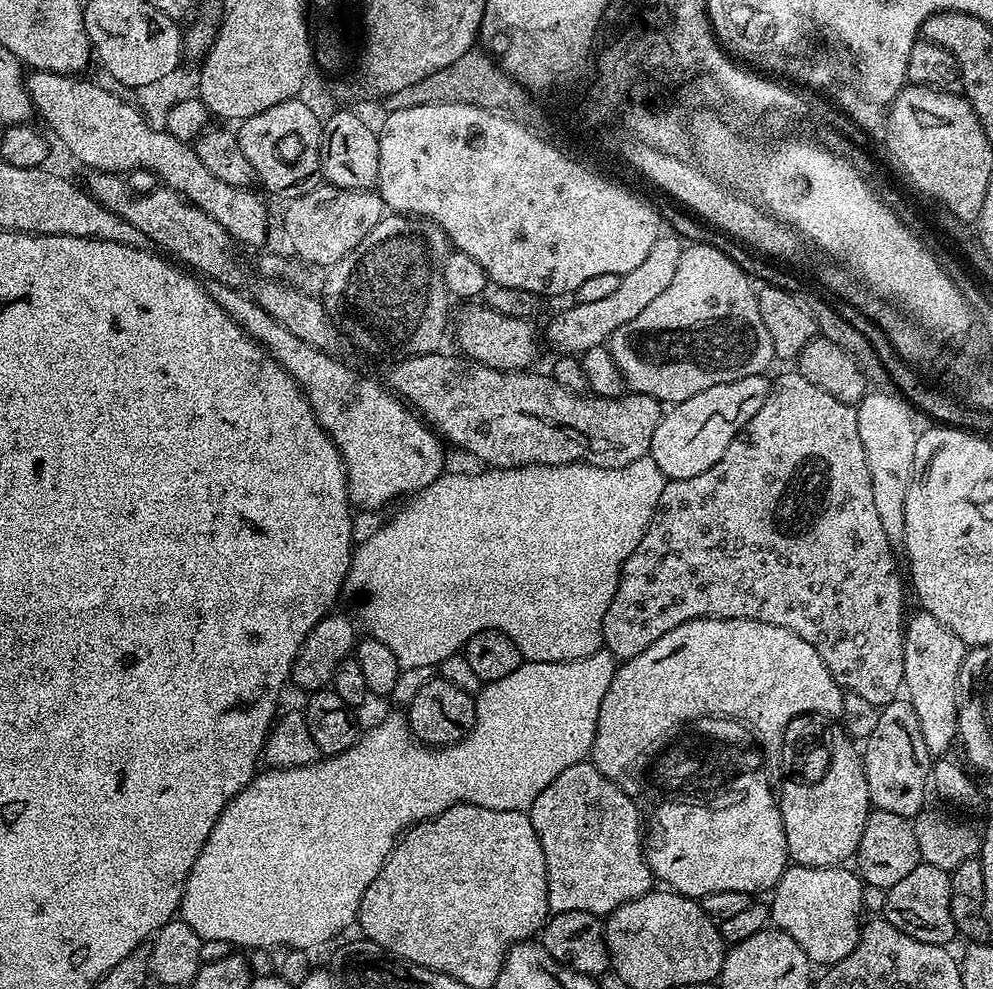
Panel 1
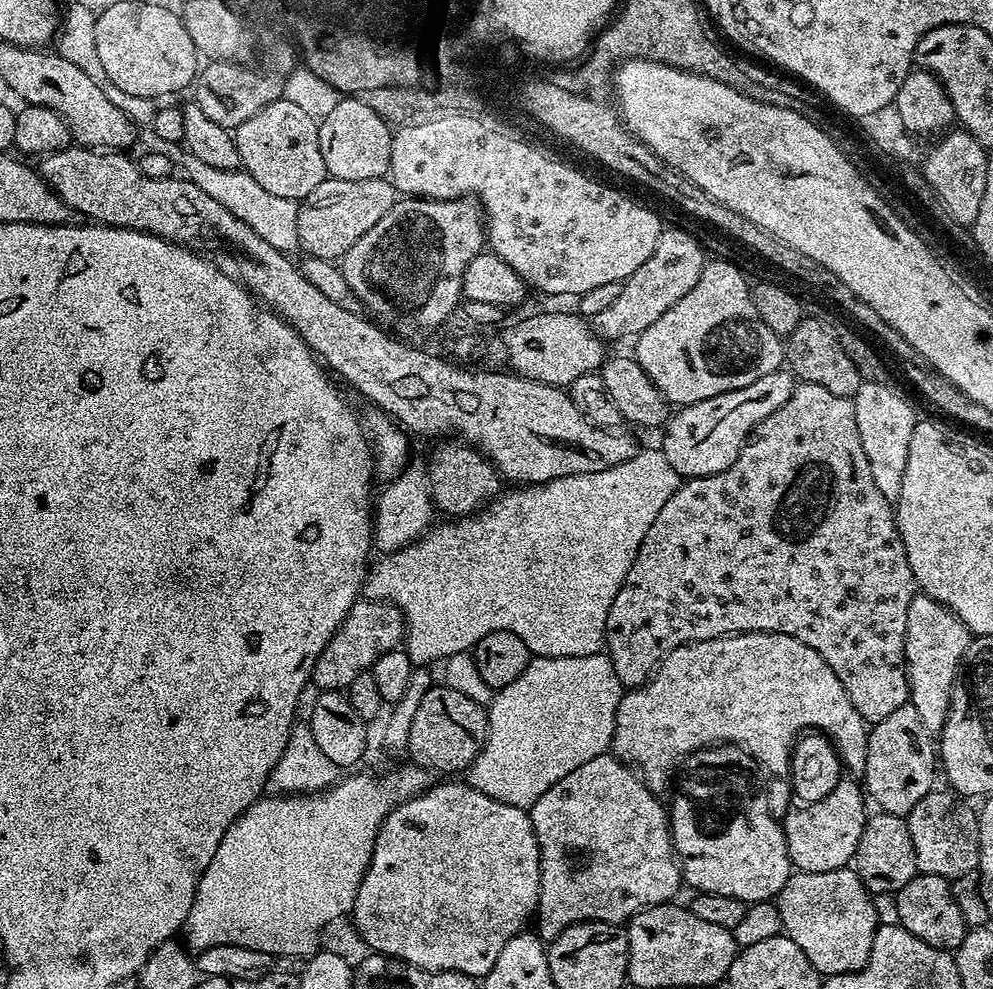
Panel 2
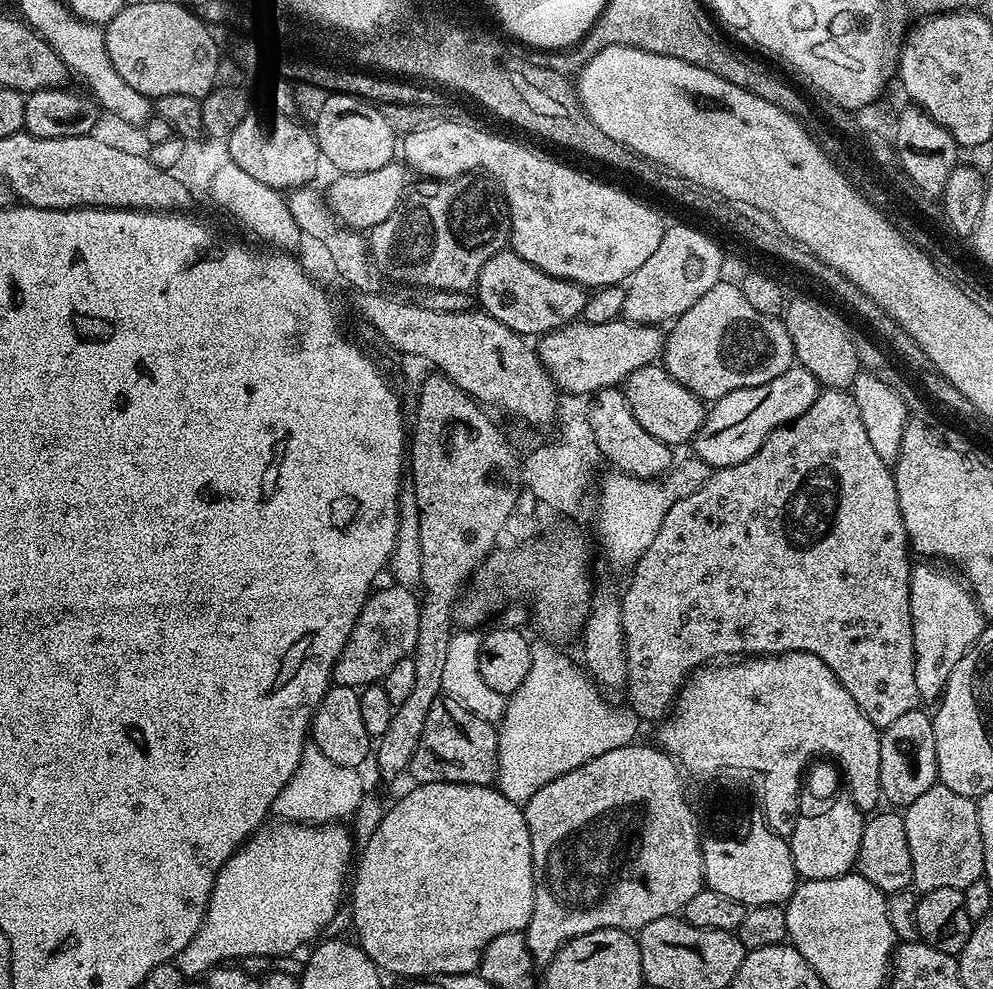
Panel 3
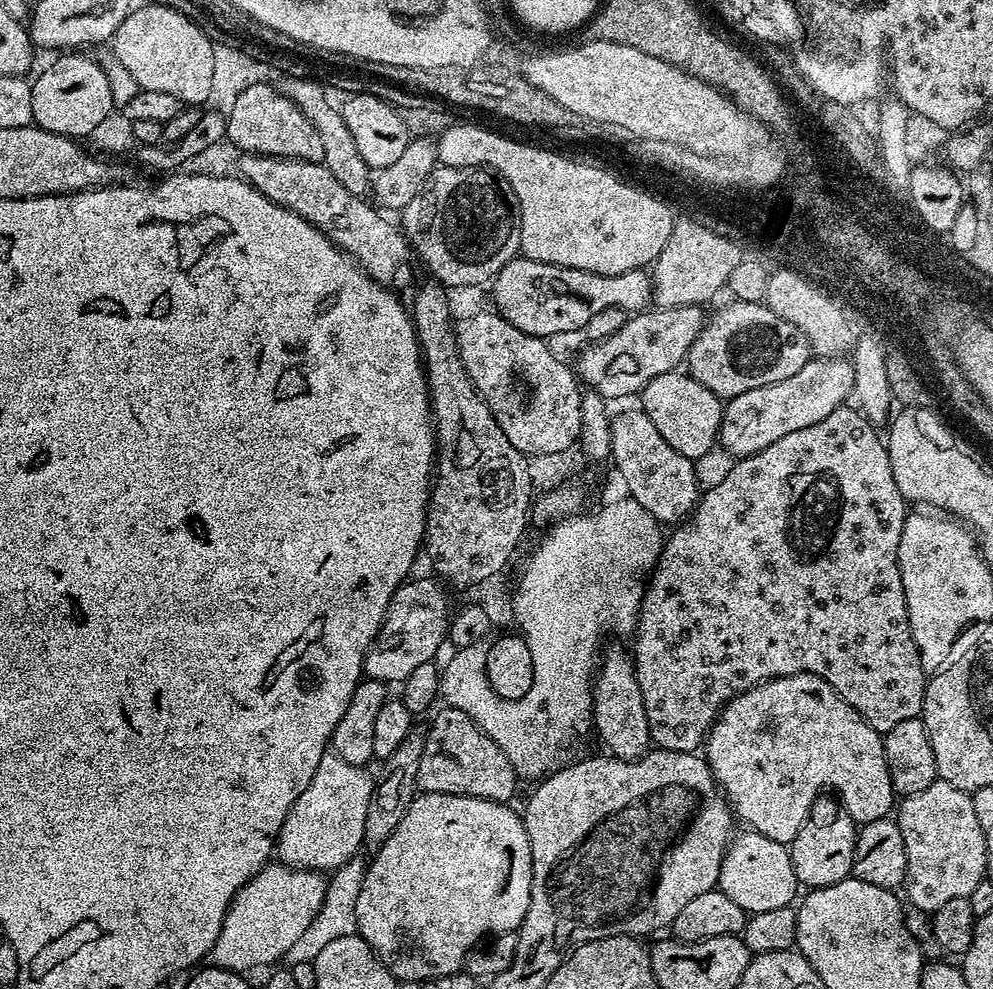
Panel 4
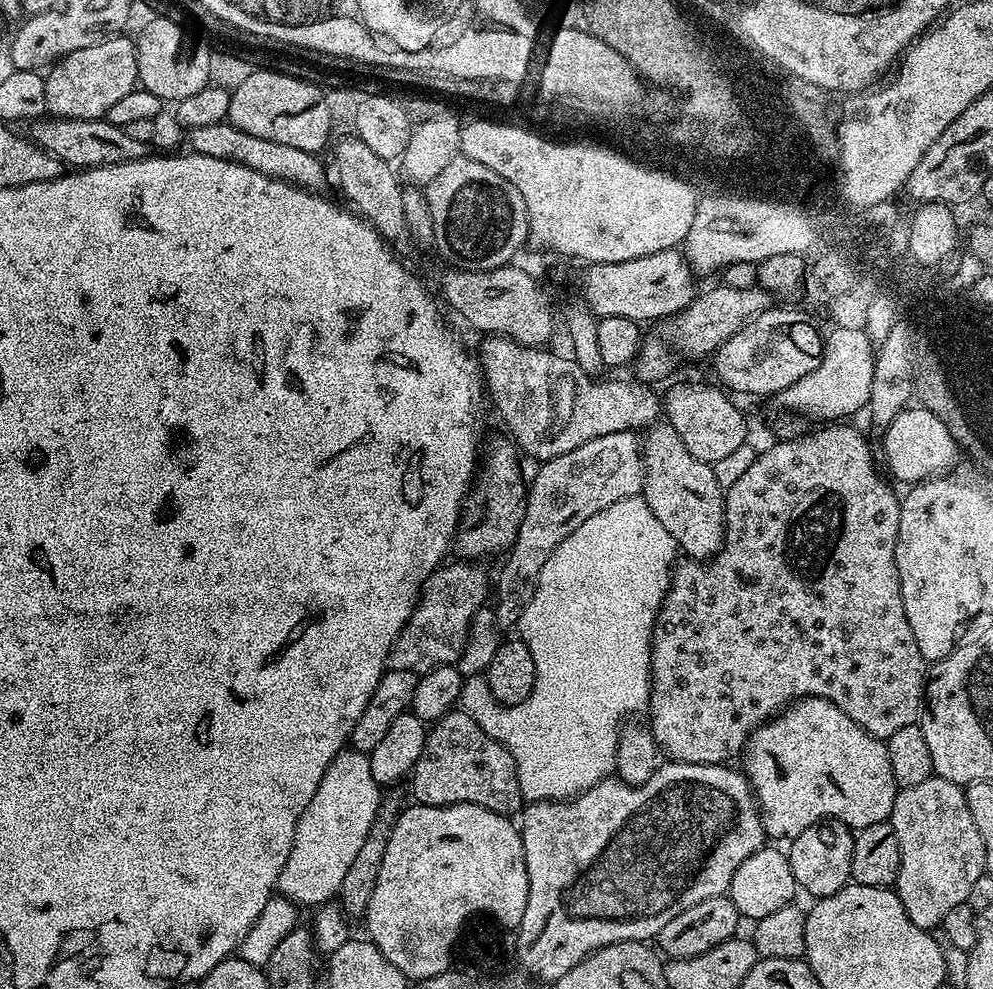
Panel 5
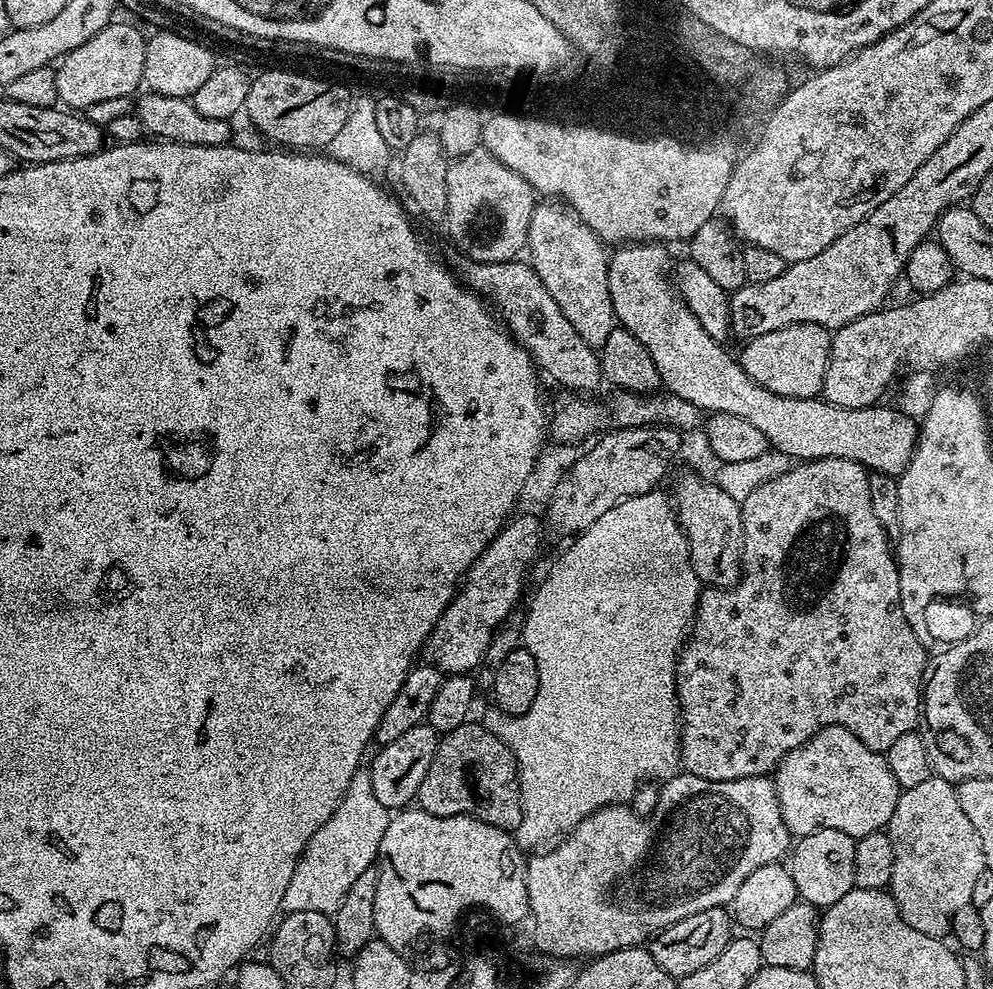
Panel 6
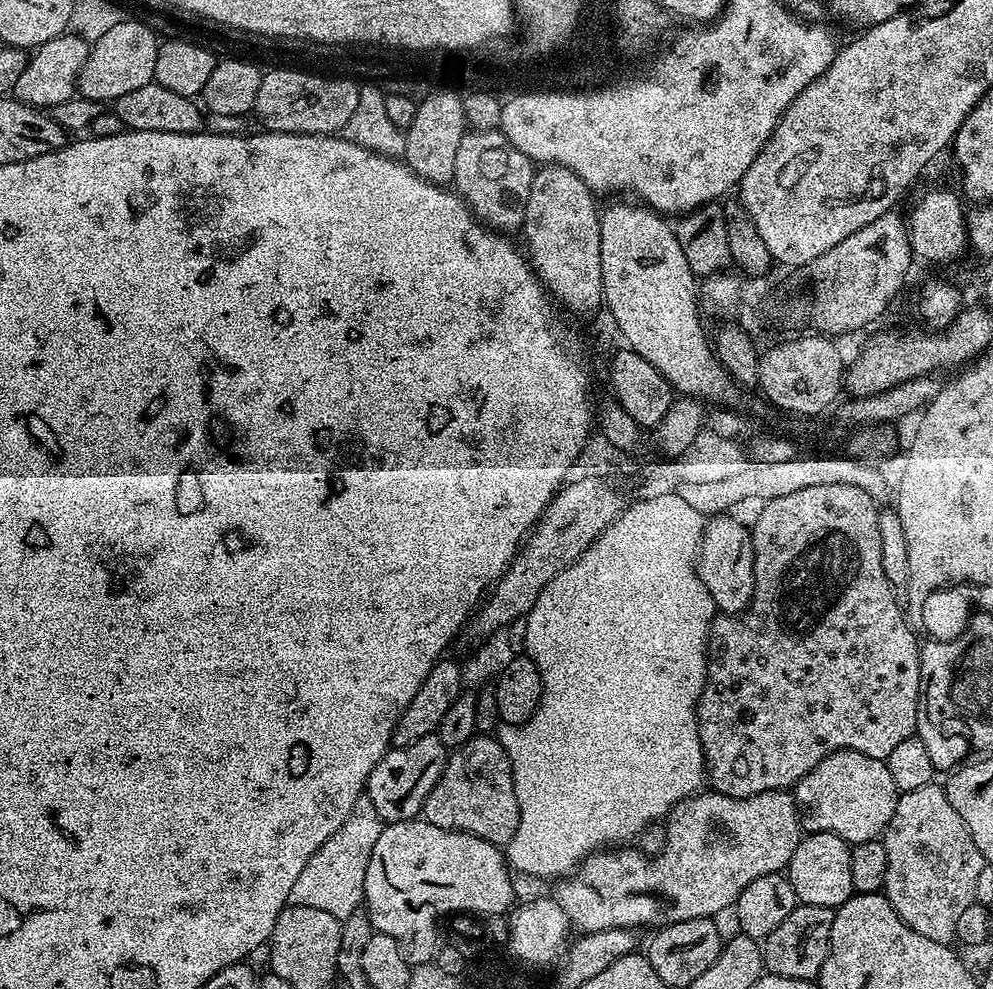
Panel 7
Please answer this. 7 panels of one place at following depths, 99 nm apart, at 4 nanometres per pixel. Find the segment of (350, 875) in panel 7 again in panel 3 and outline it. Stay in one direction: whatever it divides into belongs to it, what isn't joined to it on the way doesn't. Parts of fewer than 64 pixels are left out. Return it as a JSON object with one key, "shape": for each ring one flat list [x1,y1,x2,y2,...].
{"shape":[[309,743,302,754,298,770,273,802,271,815,280,822,309,826,335,824,344,822,344,819,347,821,355,815,366,793,360,774,357,769,330,762,330,758,326,758,326,754,322,754,316,744]]}

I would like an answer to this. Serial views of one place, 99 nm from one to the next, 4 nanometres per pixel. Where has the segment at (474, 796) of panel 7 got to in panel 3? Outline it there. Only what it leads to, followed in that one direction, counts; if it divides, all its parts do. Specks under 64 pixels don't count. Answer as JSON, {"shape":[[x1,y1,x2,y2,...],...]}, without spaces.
{"shape":[[441,695,430,706,421,740,406,772,412,775,418,784,454,782,491,785,496,778,497,735,497,729,492,722,483,721,456,699]]}

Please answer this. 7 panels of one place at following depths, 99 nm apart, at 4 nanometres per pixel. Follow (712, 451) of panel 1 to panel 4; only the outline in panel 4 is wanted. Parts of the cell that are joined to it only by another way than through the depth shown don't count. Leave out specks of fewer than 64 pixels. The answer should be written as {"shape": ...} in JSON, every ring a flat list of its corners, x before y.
{"shape":[[810,358,798,374,786,378,782,382,774,382,770,386,758,386,754,390,746,390,746,394,731,397,723,405,718,444,734,458,749,456,758,450,766,450,770,442,778,442,778,438,786,438,786,434,794,434,794,430,803,430,806,426,814,426,814,422,822,422,822,418,834,414,834,410,845,407,846,398,853,395,855,386,854,366,848,358]]}

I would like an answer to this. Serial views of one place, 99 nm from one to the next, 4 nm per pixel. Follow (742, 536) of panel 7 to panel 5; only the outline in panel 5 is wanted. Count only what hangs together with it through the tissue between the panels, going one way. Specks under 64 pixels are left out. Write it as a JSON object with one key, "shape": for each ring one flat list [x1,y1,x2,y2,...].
{"shape":[[657,422,642,436,642,455,644,458,644,501,650,506,654,518,666,526,670,538,674,538,677,549,685,557,709,561,720,552,724,544,724,494,725,489,718,482,713,465,698,461,690,454,675,432,672,424]]}

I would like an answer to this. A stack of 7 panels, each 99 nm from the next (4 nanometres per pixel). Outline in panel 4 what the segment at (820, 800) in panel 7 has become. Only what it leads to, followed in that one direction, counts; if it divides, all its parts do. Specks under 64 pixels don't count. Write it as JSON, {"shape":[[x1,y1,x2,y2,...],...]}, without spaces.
{"shape":[[809,672,779,676,773,680,763,680,761,684,756,684,753,688,747,688,746,691,739,692,729,704,725,704,724,709,716,717,715,722,712,724,712,731,709,732,707,741,703,745,702,752,710,766,712,777,716,779,725,797,730,801,735,815,739,819,741,816,752,827,749,829,755,835,765,836,785,846,791,845,793,838,798,834,798,830,802,830,802,826,812,814,812,808,821,799,820,791,823,788,833,788,834,791,840,792,841,798,839,797,839,799,842,801,844,811,852,816,852,819,856,821,857,825,869,824,875,820,885,819,894,808,894,793,892,783,890,782,890,770,886,766,886,758,884,757,883,735,872,729,860,717,858,710,854,710,854,706,846,703,834,690,834,686,830,686,830,682,826,682,822,678,818,678]]}

